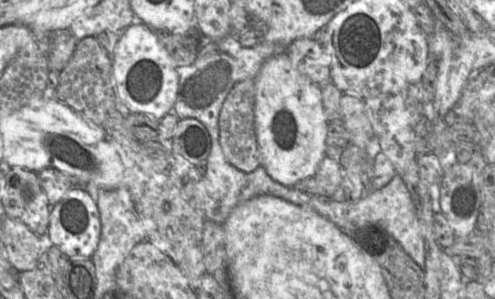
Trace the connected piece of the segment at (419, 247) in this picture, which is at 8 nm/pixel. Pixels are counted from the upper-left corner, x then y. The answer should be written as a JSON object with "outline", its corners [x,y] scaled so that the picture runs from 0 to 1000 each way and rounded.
{"outline":[[[806,585],[764,635],[743,639],[719,676],[679,672],[669,662],[624,649],[630,672],[618,672],[614,692],[626,692],[653,726],[667,736],[715,803],[719,773],[741,756],[776,769],[796,796],[832,870],[857,906],[859,806],[853,786],[842,699],[828,645]]]}

